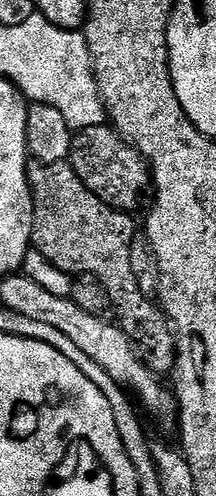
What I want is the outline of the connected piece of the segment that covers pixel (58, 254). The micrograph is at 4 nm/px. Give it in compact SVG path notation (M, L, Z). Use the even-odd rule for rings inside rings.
M71 163L29 167L28 182L32 185L34 202L32 243L35 251L54 262L67 276L91 278L101 284L106 294L110 294L115 319L136 345L140 359L157 376L171 377L176 370L176 333L163 307L139 289L137 265L132 264L136 228L138 232L138 224L131 220L133 217L111 208L91 193Z

